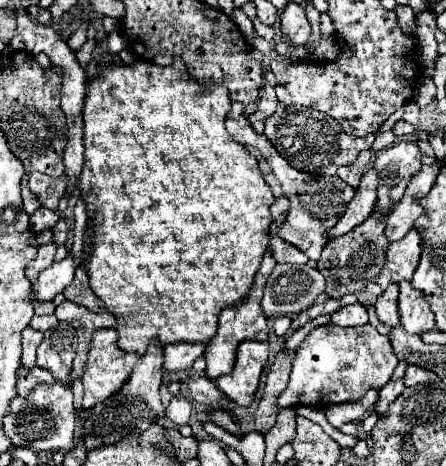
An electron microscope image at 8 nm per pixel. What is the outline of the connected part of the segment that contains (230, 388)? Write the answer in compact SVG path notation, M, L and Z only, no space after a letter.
M245 340L241 348L237 348L237 362L233 366L233 372L219 376L215 384L239 406L249 406L253 402L259 376L263 372L263 366L267 364L267 358L269 358L267 342Z

